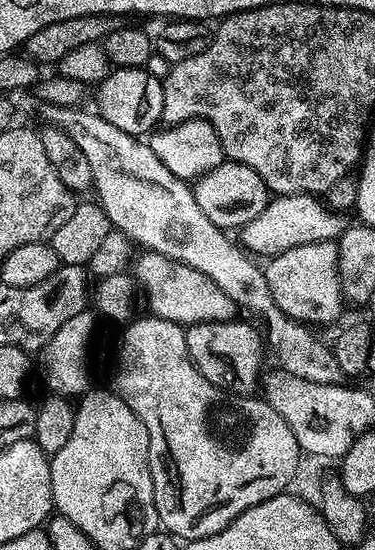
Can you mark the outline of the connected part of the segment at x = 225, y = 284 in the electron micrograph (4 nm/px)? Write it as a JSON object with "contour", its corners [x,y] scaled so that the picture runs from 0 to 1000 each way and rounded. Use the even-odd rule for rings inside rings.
{"contour":[[[133,193],[120,220],[163,231],[173,244],[192,247],[203,269],[224,276],[251,322],[248,351],[261,351],[259,365],[277,378],[296,413],[341,427],[355,442],[389,447],[379,451],[392,456],[480,473],[528,495],[544,495],[544,502],[587,516],[640,560],[691,571],[709,584],[704,622],[717,642],[723,636],[741,649],[739,660],[773,680],[848,698],[915,700],[917,682],[888,635],[867,629],[827,602],[835,598],[824,591],[771,578],[736,560],[725,531],[715,531],[707,489],[685,484],[675,476],[680,471],[643,445],[624,447],[613,435],[621,431],[605,420],[565,407],[565,400],[533,385],[509,333],[459,320],[376,249],[320,240],[320,233],[288,225],[288,218],[256,204],[237,207],[219,198]]]}

